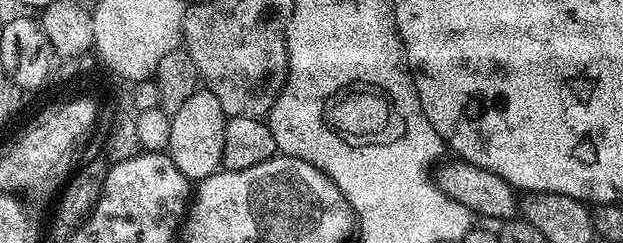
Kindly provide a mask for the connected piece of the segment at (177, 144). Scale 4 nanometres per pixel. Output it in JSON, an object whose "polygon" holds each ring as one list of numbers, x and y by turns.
{"polygon":[[197,89,182,105,182,109,171,112,171,116,170,141,166,153,174,165,178,165,178,173,190,181,199,181,221,170,226,116,222,105,218,105,218,97,214,97,214,93,207,89]]}

